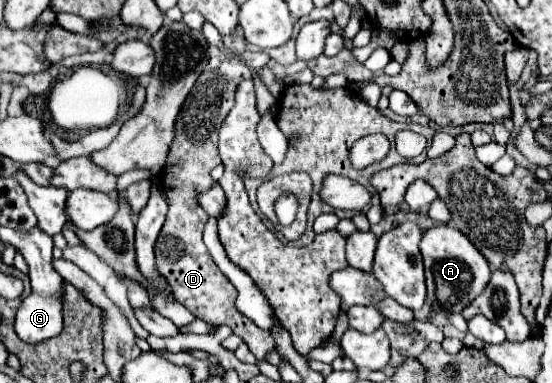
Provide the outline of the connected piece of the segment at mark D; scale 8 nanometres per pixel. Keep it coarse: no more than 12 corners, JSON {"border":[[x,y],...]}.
{"border":[[203,71],[175,125],[157,271],[197,319],[229,325],[257,359],[275,347],[235,309],[205,243],[219,127],[253,73]]}

